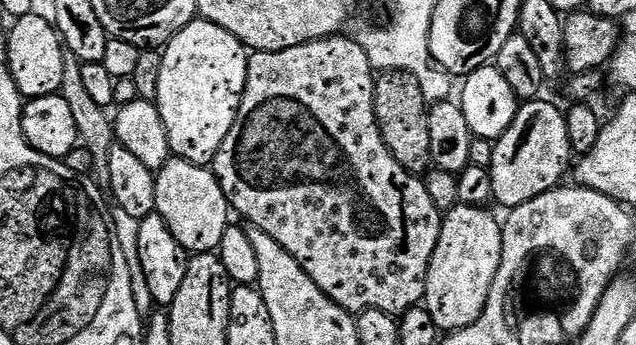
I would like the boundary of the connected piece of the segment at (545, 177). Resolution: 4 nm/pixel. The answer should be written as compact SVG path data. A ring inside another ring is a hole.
M540 97L524 102L513 125L509 125L500 139L494 140L495 152L489 170L493 177L494 202L500 203L503 209L525 205L525 201L533 201L533 197L541 197L541 193L560 186L564 182L563 174L566 171L568 174L572 166L566 114L546 103L545 99Z

